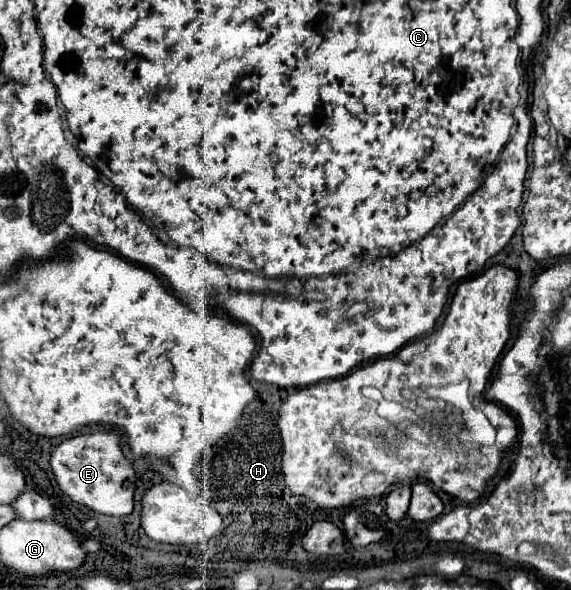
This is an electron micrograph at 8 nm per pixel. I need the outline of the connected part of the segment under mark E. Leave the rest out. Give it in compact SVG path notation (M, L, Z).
M94 431L62 441L52 457L50 467L58 487L76 503L102 515L130 515L134 507L134 469L124 459L118 435L112 431Z

